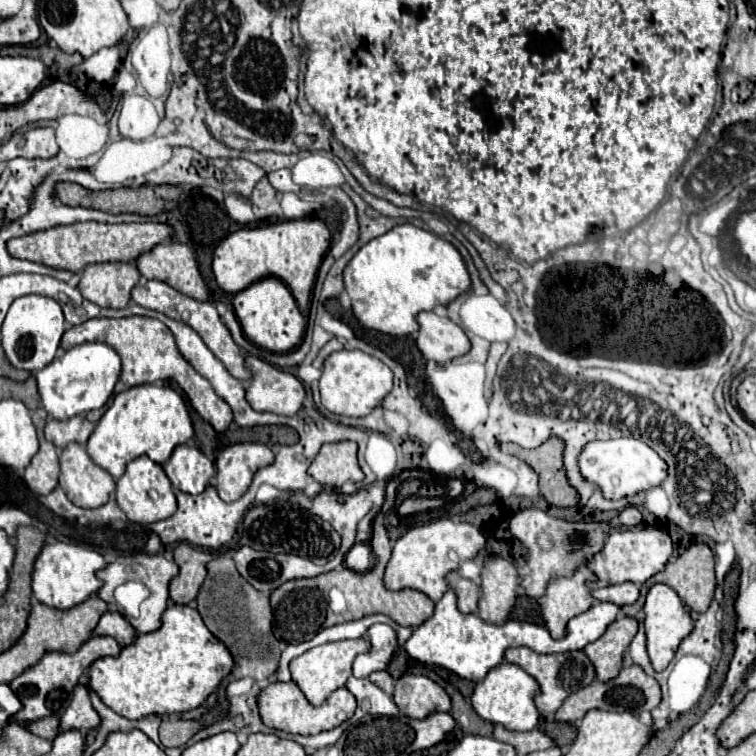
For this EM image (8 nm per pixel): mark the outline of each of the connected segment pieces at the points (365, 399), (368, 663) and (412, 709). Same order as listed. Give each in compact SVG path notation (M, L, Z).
M337 351L325 359L319 389L321 389L321 403L331 413L347 417L365 417L393 389L393 373L383 361L363 351Z
M373 625L367 631L367 637L371 641L371 651L365 655L357 655L353 661L353 675L355 677L367 677L375 671L383 671L389 667L391 657L397 647L397 633L389 625Z
M403 675L395 683L393 701L411 719L427 719L437 711L451 709L447 691L425 675Z

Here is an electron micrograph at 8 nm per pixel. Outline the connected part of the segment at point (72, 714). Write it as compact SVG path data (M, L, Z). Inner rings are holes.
M77 685L73 691L73 701L67 707L67 711L61 717L61 729L93 729L99 727L101 717L99 713L93 709L91 699L89 699L89 691L83 685Z

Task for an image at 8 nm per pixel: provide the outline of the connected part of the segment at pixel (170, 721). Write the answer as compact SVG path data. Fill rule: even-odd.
M177 715L173 717L163 717L163 723L159 727L159 739L165 747L183 747L197 731L201 731L203 721L189 723L181 721Z

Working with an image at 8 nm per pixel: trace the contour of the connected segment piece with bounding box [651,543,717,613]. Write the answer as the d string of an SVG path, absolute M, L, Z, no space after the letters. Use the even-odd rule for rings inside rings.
M693 543L683 555L679 555L673 563L667 563L665 569L657 575L651 577L653 583L665 583L669 587L673 587L677 591L677 595L687 603L689 609L693 611L707 611L709 603L713 601L713 593L715 593L715 555L711 551L711 547L707 543Z

